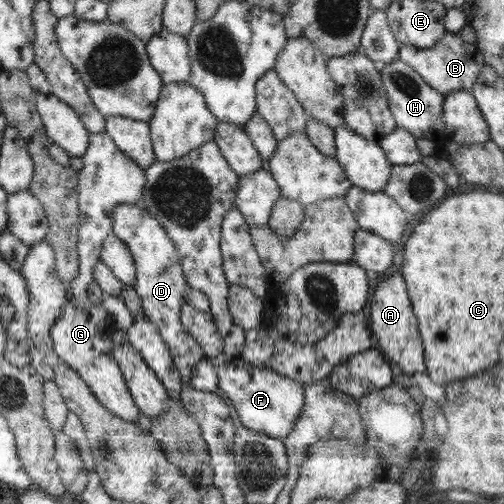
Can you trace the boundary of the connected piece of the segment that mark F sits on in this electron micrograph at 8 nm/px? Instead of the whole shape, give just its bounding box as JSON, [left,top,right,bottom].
[206,352,304,439]

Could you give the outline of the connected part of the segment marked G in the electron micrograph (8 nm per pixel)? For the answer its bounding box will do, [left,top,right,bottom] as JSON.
[50,298,140,422]

